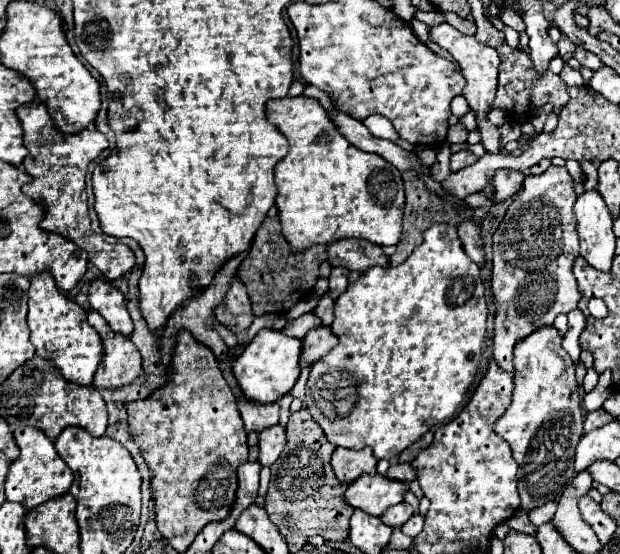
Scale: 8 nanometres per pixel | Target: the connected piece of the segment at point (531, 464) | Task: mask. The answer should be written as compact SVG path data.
M539 327L515 345L515 389L513 401L503 417L497 419L495 431L513 449L519 463L521 507L531 511L547 501L559 499L569 479L575 475L573 455L583 435L583 415L575 367L563 349L563 335L553 327Z

